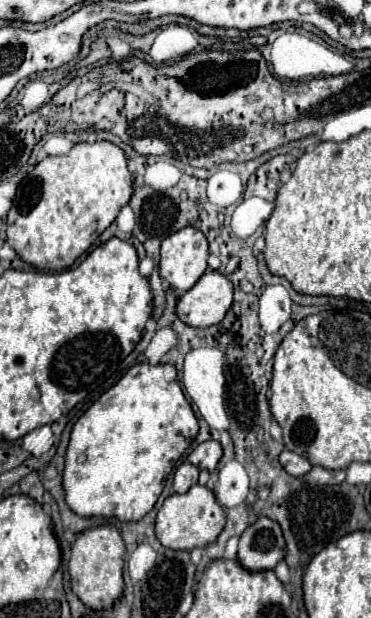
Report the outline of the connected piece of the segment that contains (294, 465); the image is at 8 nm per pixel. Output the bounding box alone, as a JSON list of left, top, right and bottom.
[279,449,311,477]

